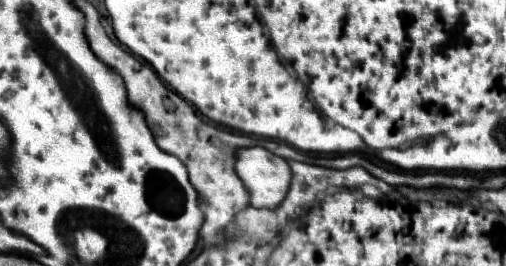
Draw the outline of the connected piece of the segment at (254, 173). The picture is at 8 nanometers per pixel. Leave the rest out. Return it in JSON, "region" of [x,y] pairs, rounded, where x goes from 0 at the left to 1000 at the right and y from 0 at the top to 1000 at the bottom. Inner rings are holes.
{"region":[[[474,556],[462,602],[462,647],[494,729],[494,774],[545,782],[573,699],[573,632],[561,594],[526,556]]]}

